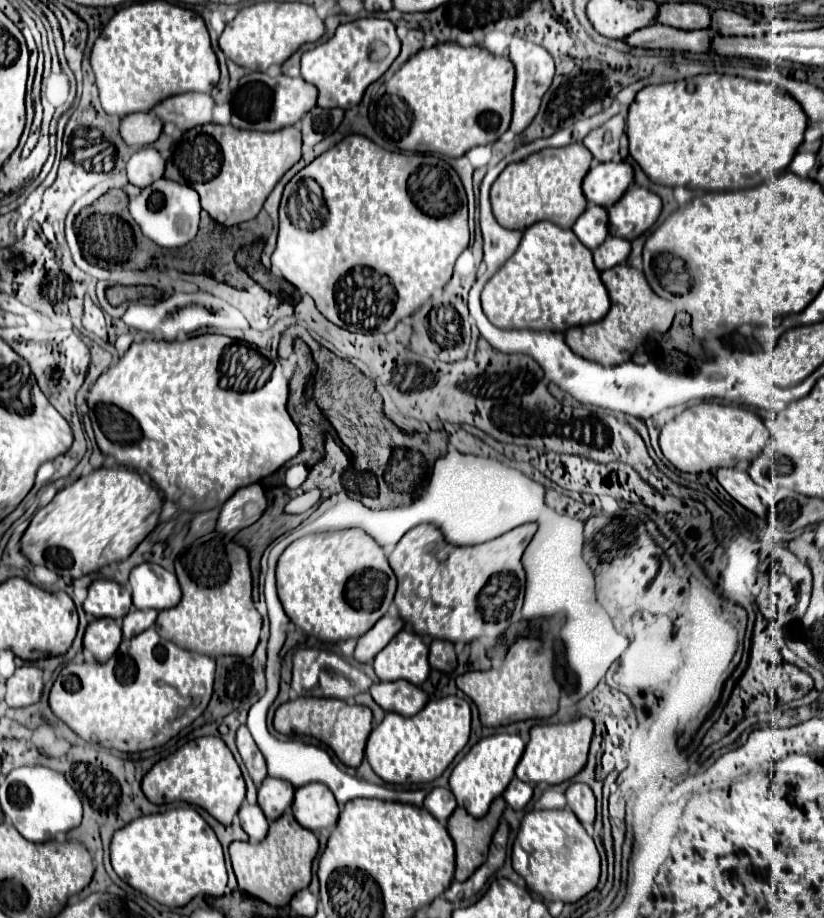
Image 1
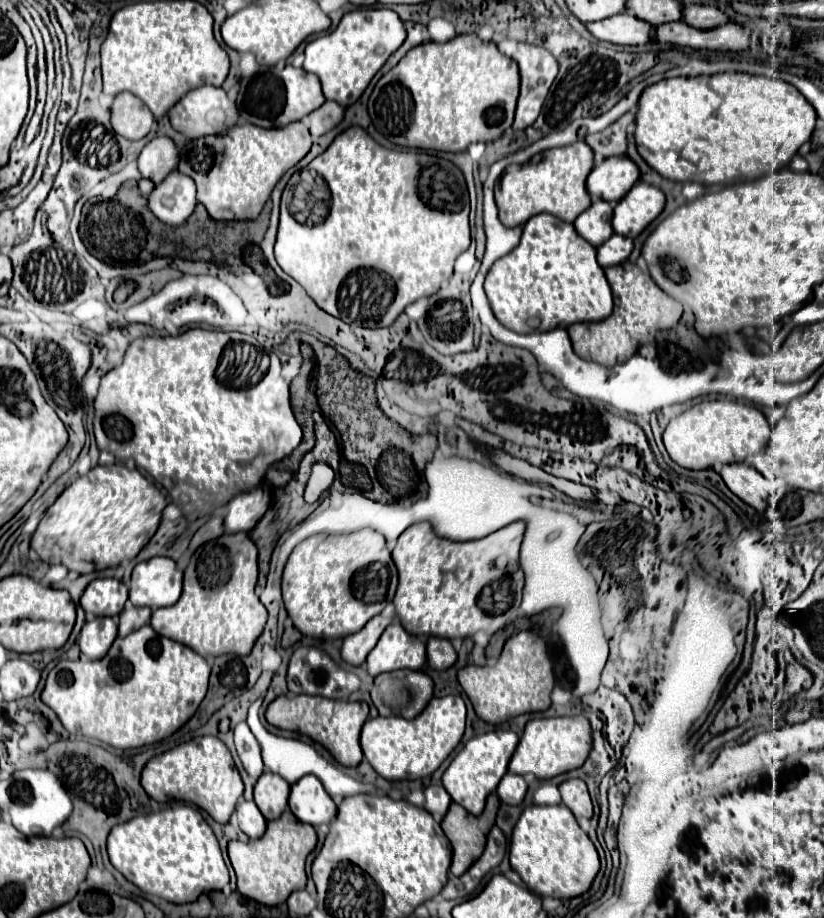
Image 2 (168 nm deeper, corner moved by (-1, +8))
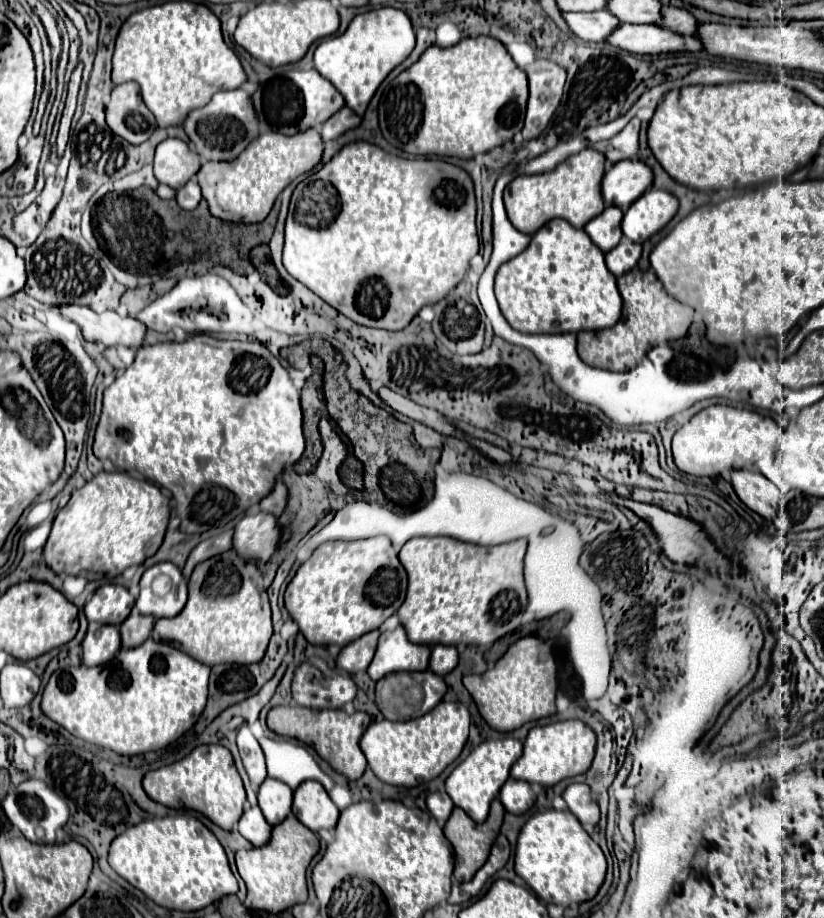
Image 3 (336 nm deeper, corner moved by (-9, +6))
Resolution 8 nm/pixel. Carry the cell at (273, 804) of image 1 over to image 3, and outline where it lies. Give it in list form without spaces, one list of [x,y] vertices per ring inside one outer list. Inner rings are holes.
[[[267,778],[259,788],[259,806],[271,826],[285,820],[285,816],[291,812],[293,802],[293,790],[275,778]]]

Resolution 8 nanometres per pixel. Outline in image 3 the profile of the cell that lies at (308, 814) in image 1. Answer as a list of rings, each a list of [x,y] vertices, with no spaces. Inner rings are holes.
[[[307,780],[295,790],[293,814],[313,832],[323,828],[331,830],[339,820],[339,808],[333,804],[327,790],[315,780]]]

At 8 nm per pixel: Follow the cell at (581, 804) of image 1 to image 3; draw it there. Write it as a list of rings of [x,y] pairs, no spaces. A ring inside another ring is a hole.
[[[575,782],[575,784],[567,786],[567,790],[563,792],[563,798],[565,798],[569,810],[579,818],[579,822],[583,826],[587,826],[587,824],[597,826],[597,822],[599,822],[599,806],[591,800],[587,784]]]

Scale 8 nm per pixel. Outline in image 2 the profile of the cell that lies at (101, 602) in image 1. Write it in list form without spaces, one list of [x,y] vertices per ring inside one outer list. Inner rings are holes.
[[[115,578],[93,580],[83,596],[81,608],[95,616],[117,616],[127,602],[127,586]]]

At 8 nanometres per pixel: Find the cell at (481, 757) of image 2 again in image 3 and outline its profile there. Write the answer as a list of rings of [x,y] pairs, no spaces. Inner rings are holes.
[[[497,738],[481,742],[445,780],[447,794],[455,802],[455,806],[463,808],[475,822],[483,822],[489,814],[491,800],[499,794],[501,786],[509,778],[511,766],[523,752],[523,744],[517,738]]]

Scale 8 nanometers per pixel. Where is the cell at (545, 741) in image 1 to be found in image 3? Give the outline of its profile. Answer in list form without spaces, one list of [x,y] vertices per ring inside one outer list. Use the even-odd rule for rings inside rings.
[[[565,720],[565,722],[535,726],[529,730],[523,756],[513,764],[511,776],[525,782],[555,786],[563,778],[573,778],[577,774],[587,772],[593,762],[593,754],[595,754],[595,734],[581,720]]]

